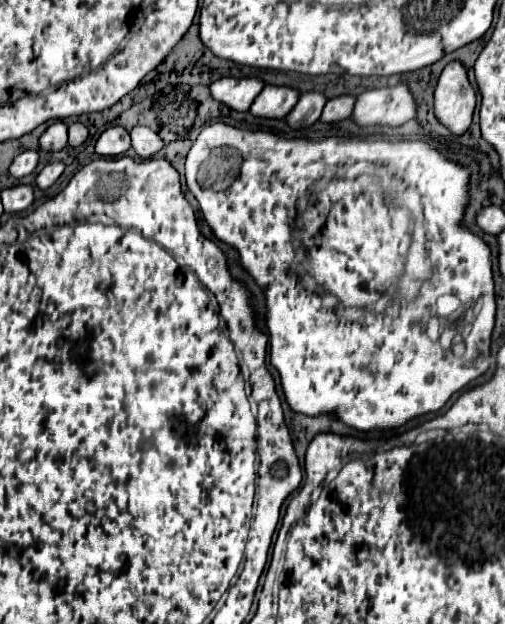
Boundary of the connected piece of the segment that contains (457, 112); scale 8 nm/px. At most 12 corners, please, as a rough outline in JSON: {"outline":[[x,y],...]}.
{"outline":[[463,62],[441,72],[435,116],[453,134],[473,118],[477,94]]}

